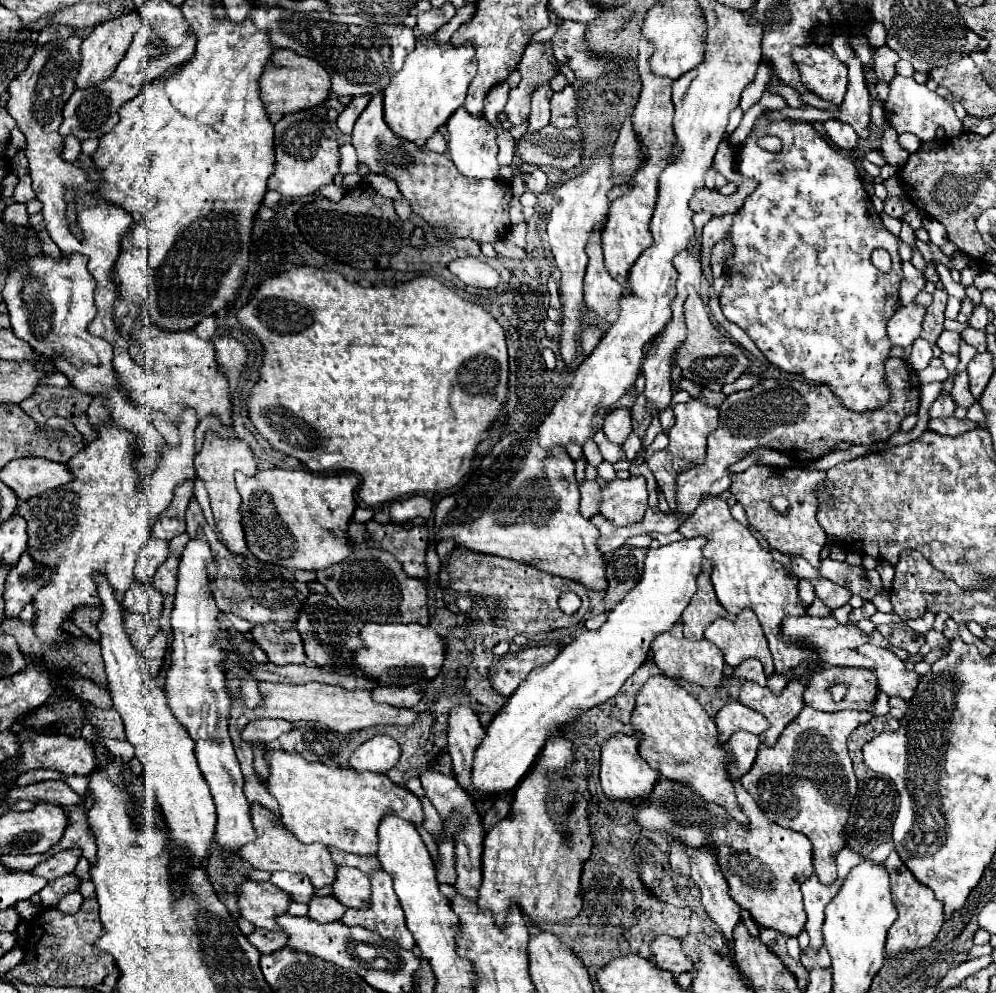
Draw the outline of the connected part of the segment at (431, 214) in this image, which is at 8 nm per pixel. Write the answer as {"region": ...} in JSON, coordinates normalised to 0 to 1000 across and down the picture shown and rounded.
{"region":[[[386,94],[373,96],[367,110],[357,120],[353,146],[357,148],[359,162],[367,164],[373,174],[396,178],[402,194],[414,204],[416,215],[426,219],[440,237],[452,235],[456,239],[472,239],[480,245],[498,245],[512,233],[512,186],[504,180],[466,180],[448,154],[442,156],[432,150],[422,152],[422,148],[412,142],[400,140],[386,122]]]}

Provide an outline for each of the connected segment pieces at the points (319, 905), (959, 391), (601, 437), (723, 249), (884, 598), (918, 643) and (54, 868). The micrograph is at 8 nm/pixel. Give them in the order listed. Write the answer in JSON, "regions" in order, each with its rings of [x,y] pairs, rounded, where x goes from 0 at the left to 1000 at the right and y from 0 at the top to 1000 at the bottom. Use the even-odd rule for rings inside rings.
{"regions":[[[[313,903],[309,913],[311,913],[309,923],[313,923],[315,927],[321,927],[321,930],[341,927],[347,917],[347,913],[343,909],[339,909],[335,903]]],[[[970,374],[962,376],[962,380],[960,380],[960,384],[958,384],[958,392],[956,392],[954,398],[956,398],[958,406],[964,408],[964,410],[968,410],[968,412],[972,412],[976,406],[980,406],[980,402],[978,402],[976,396],[972,394],[972,376],[970,376]]],[[[604,433],[599,434],[594,442],[600,448],[606,463],[615,467],[619,466],[620,464],[630,463],[624,452],[626,449],[611,444]]],[[[732,242],[721,244],[714,254],[714,269],[717,281],[722,280],[726,275],[727,263],[736,256],[737,250]]],[[[888,595],[885,598],[880,599],[877,604],[877,608],[882,615],[887,617],[893,617],[897,614],[893,603],[893,596]]],[[[904,627],[904,629],[882,629],[880,631],[886,641],[898,650],[898,652],[904,652],[908,656],[912,656],[914,660],[920,660],[928,648],[928,639],[916,635],[910,627]]],[[[72,853],[72,855],[60,857],[58,861],[50,863],[48,867],[36,871],[36,873],[32,875],[32,879],[34,879],[34,881],[40,881],[40,883],[44,883],[44,885],[48,885],[48,887],[54,887],[54,885],[58,885],[58,883],[62,883],[62,881],[66,881],[66,879],[72,879],[80,863],[82,863],[82,855]]]]}

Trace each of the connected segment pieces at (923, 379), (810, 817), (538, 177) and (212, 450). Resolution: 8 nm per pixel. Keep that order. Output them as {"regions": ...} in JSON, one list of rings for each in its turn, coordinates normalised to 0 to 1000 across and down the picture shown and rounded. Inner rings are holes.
{"regions":[[[[932,369],[930,372],[922,375],[921,378],[924,387],[929,388],[937,384],[949,384],[952,381],[953,376],[948,369],[942,371]]],[[[807,712],[787,734],[777,752],[763,750],[757,772],[743,784],[745,793],[757,803],[773,827],[807,839],[813,845],[817,851],[817,877],[827,891],[841,885],[839,861],[849,853],[847,835],[853,821],[853,809],[861,797],[849,746],[861,730],[867,730],[878,722],[878,718],[827,718]]],[[[536,168],[530,178],[528,178],[528,188],[534,192],[534,194],[544,194],[546,188],[548,188],[548,176],[542,168]]],[[[209,436],[205,442],[205,450],[203,454],[197,458],[195,462],[197,472],[199,472],[199,482],[205,484],[205,490],[209,494],[211,501],[211,511],[213,511],[213,519],[219,531],[219,541],[225,547],[225,551],[229,551],[235,559],[245,559],[249,555],[247,545],[245,545],[245,533],[241,529],[241,496],[237,492],[235,486],[235,476],[243,474],[245,478],[255,478],[259,474],[257,470],[257,462],[253,460],[251,450],[241,444],[241,442],[221,442],[215,436]]]]}

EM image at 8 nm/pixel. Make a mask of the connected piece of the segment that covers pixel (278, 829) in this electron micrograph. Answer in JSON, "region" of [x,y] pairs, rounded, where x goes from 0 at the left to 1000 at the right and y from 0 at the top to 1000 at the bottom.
{"region":[[[253,811],[253,829],[255,835],[259,839],[257,849],[251,849],[247,853],[243,853],[239,857],[239,861],[253,869],[255,875],[263,875],[263,877],[293,877],[293,879],[305,879],[311,883],[313,891],[317,895],[321,893],[333,893],[335,885],[337,885],[337,871],[331,863],[331,855],[321,851],[321,849],[313,849],[313,851],[305,851],[301,849],[293,839],[289,839],[289,835],[281,829],[281,821],[273,819],[271,815],[263,813],[263,811]]]}

